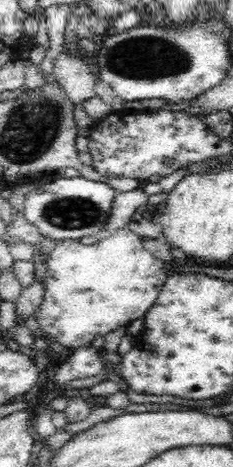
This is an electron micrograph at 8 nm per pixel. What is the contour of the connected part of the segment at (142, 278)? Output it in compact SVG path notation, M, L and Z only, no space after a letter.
M127 227L89 245L75 240L62 240L48 257L44 300L33 317L44 333L41 337L50 335L59 345L75 350L90 345L97 335L105 336L117 327L143 318L157 299L167 276L164 261L145 249L142 238Z

